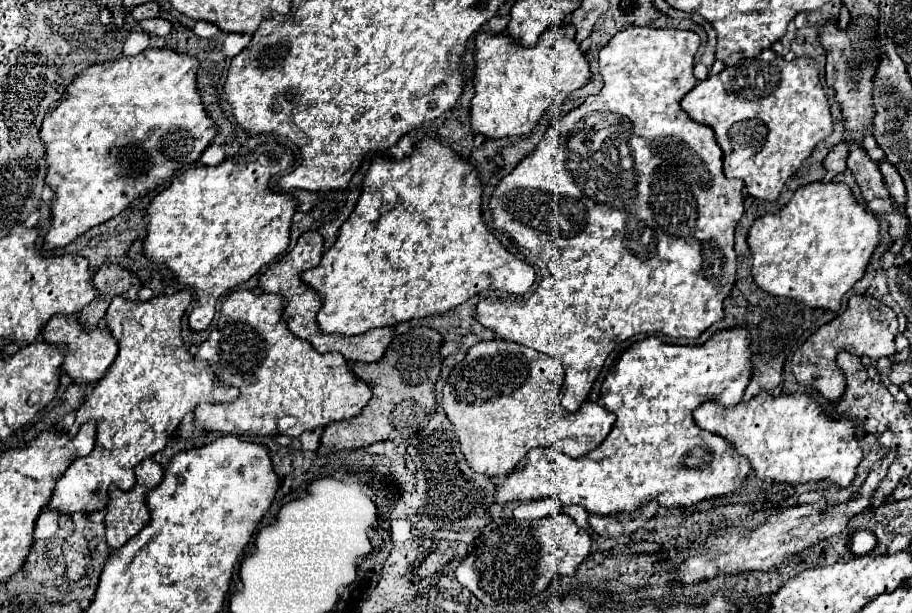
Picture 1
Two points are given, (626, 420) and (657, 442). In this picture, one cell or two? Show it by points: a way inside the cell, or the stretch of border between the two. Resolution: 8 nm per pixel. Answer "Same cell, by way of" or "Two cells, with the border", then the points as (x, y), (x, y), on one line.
Same cell, by way of (642, 428)

